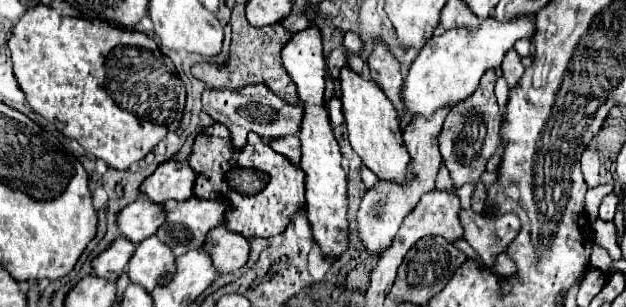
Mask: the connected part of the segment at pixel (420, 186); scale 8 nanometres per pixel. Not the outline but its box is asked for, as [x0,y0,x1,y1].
[358,108,448,262]

